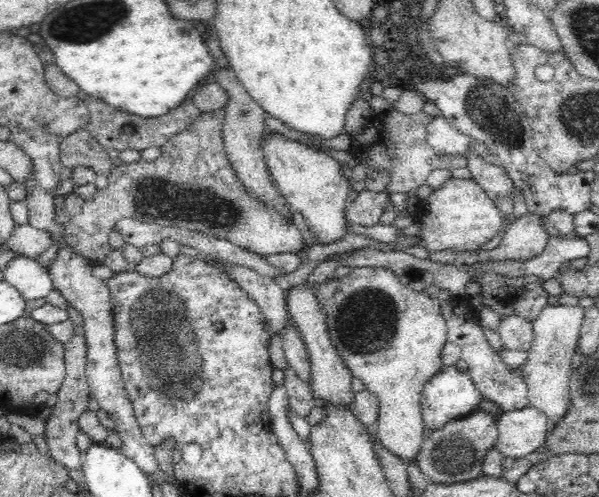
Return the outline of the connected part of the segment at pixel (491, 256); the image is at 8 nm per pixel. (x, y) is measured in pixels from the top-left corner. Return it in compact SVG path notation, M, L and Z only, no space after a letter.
M525 213L511 222L501 241L491 250L451 251L447 249L439 259L455 265L476 264L477 262L528 260L539 255L549 241L549 234L541 222L541 215Z

